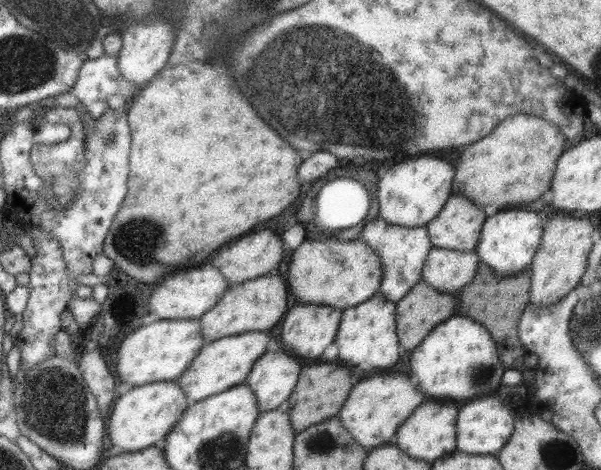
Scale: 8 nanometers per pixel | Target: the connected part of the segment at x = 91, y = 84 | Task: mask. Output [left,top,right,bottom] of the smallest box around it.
[69,53,141,120]

